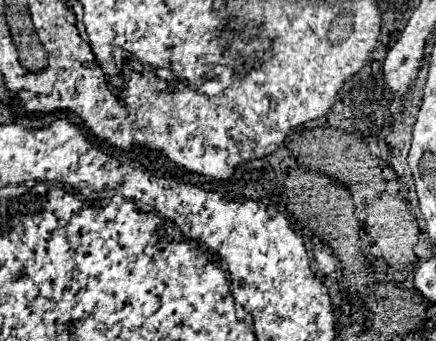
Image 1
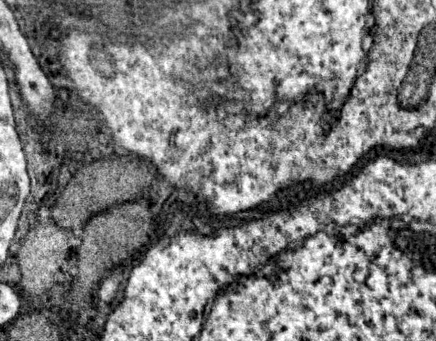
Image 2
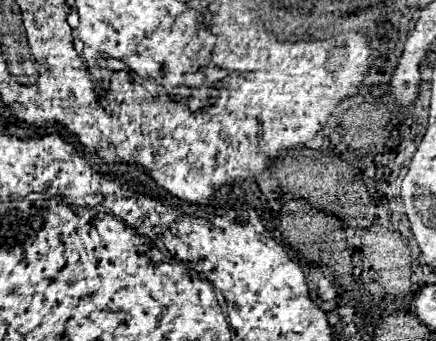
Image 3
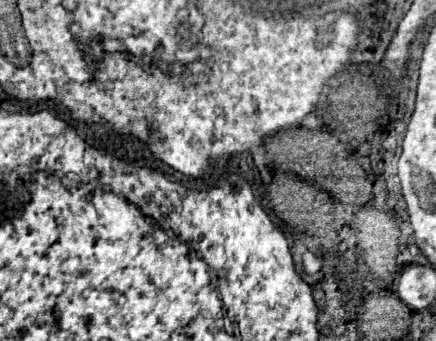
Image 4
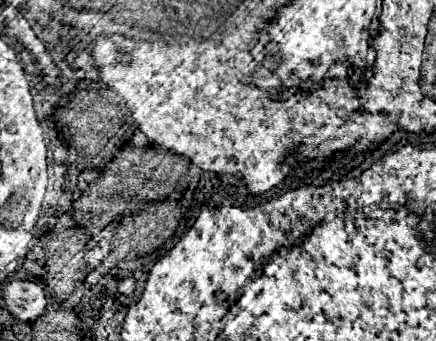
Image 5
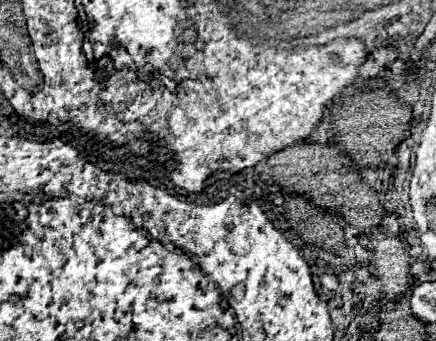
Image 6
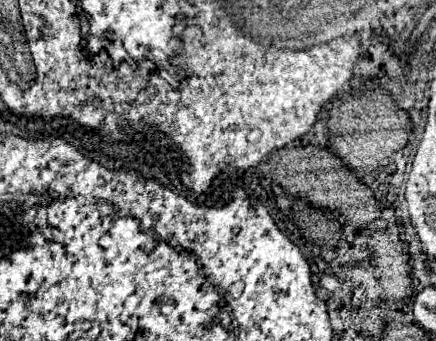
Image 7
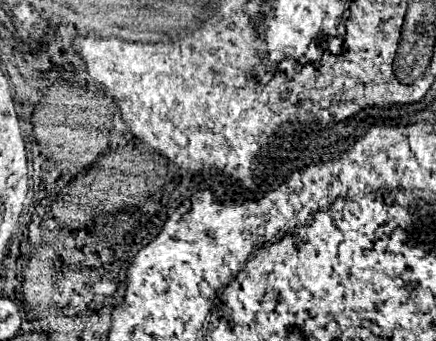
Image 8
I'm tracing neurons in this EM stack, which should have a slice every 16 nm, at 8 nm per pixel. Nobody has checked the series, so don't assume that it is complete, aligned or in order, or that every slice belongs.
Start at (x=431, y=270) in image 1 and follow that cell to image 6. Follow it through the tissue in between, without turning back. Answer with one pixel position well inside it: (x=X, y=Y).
(x=432, y=300)

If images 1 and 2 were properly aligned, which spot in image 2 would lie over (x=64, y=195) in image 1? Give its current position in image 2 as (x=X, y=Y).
(x=372, y=232)

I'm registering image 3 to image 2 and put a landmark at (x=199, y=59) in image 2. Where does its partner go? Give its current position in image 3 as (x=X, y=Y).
(x=244, y=48)

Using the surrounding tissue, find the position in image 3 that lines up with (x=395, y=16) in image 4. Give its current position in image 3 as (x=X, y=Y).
(x=401, y=37)

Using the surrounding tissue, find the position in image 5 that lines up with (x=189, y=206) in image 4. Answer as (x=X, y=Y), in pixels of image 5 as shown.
(x=262, y=224)

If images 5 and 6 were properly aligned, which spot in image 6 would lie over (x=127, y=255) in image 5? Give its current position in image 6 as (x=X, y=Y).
(x=331, y=252)

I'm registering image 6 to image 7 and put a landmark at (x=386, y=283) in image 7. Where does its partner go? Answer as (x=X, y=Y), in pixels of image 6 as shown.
(x=385, y=278)

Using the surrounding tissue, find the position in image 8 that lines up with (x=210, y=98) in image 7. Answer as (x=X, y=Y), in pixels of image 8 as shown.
(x=224, y=100)

